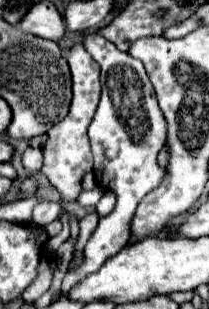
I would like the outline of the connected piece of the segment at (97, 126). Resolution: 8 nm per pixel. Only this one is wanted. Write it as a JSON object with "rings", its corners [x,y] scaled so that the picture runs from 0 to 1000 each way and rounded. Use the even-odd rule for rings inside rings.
{"rings":[[[440,107],[402,126],[402,152],[411,165],[450,184],[450,197],[478,210],[478,269],[488,269],[488,314],[478,314],[478,340],[459,353],[459,372],[421,411],[421,443],[440,463],[440,495],[450,495],[450,573],[459,592],[498,612],[498,618],[536,618],[555,631],[555,670],[517,702],[488,702],[459,748],[440,754],[431,780],[402,799],[402,858],[383,858],[354,883],[316,883],[306,909],[297,909],[297,948],[325,948],[344,922],[364,922],[383,903],[402,903],[421,883],[474,871],[512,838],[565,819],[612,783],[593,773],[612,767],[612,735],[622,735],[622,709],[660,670],[660,657],[679,650],[679,638],[699,638],[699,625],[718,625],[718,612],[746,612],[775,592],[775,573],[794,566],[794,547],[756,534],[756,495],[794,463],[794,385],[775,379],[775,359],[756,346],[746,327],[746,301],[737,282],[689,230],[689,210],[622,184],[622,172],[593,172],[574,159],[555,159],[555,146],[536,146],[526,133],[507,133],[478,107]]]}

